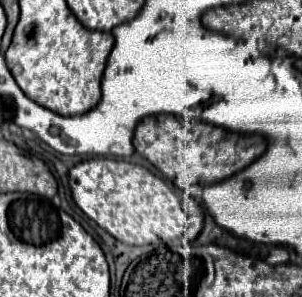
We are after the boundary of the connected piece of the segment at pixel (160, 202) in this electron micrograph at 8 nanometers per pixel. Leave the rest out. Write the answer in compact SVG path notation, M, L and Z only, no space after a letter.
M90 158L70 168L68 184L76 206L116 240L130 246L168 242L180 238L186 214L180 198L150 170L126 160Z

